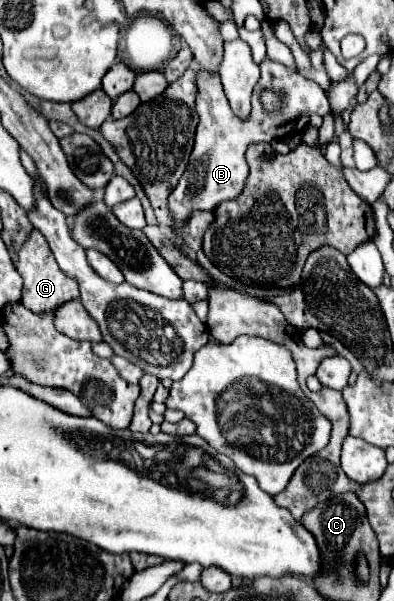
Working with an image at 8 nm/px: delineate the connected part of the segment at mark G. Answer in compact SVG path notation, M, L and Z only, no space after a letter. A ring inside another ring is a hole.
M33 229L29 233L29 239L21 245L19 249L19 261L17 261L17 271L23 277L23 297L21 303L31 309L33 313L51 313L55 311L61 303L77 299L77 283L73 283L73 279L69 279L59 267L57 261L53 259L53 253L49 251L49 245L45 243L45 237Z

